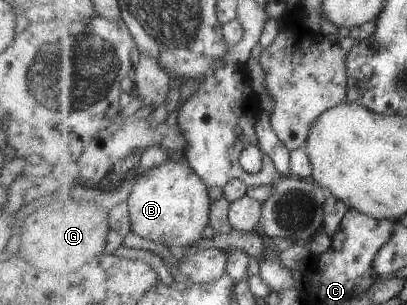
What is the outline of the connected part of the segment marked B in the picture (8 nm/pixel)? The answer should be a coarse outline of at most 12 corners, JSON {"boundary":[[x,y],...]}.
{"boundary":[[184,161],[143,170],[132,232],[173,250],[203,238],[206,182]]}

